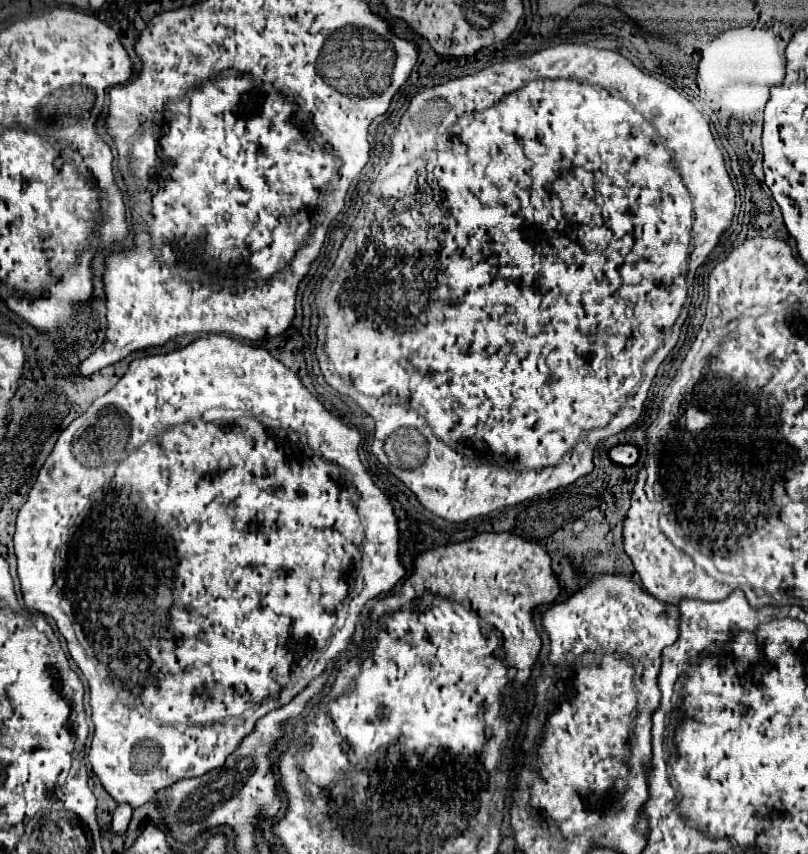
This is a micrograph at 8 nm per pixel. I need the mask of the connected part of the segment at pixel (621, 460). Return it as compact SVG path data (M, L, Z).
M621 443L617 447L611 447L609 449L609 459L621 467L629 467L629 465L635 465L637 459L639 459L639 451L635 445L627 445L627 443Z

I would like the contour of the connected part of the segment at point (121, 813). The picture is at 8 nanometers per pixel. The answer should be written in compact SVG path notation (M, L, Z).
M125 803L123 805L117 805L117 809L113 813L113 823L111 823L111 831L115 835L123 835L127 831L127 825L131 821L131 813L133 813L133 809L127 807Z

